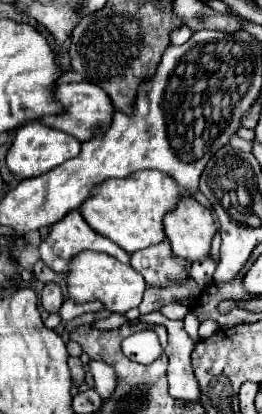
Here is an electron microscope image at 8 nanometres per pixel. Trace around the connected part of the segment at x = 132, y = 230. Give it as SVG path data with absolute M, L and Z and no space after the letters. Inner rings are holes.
M141 170L129 178L109 178L105 186L97 186L97 194L79 208L85 222L101 236L107 236L125 252L137 252L163 242L163 216L175 208L181 190L173 178L159 170Z

